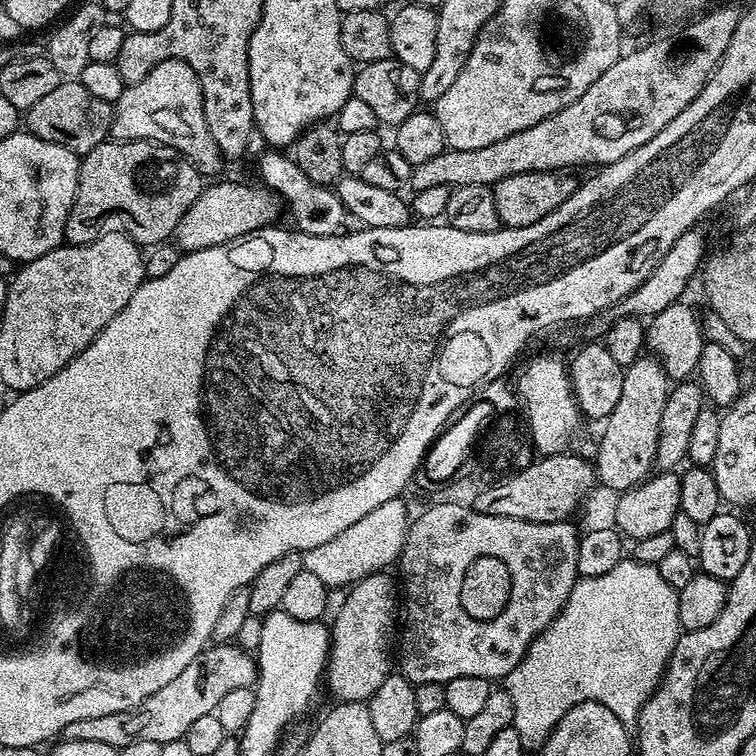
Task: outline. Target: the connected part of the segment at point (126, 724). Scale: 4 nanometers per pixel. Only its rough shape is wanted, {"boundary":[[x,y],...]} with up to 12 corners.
{"boundary":[[236,642],[202,649],[128,712],[70,722],[65,740],[185,739],[258,660]]}

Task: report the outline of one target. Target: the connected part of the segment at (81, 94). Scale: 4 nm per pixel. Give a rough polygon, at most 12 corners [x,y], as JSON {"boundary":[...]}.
{"boundary":[[68,78],[26,128],[83,158],[112,134],[113,105]]}

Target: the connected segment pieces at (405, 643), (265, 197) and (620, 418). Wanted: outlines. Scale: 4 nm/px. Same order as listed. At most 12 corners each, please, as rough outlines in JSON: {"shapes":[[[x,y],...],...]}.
{"shapes":[[[430,505],[398,672],[503,681],[578,579],[572,522]],[[217,179],[182,214],[181,253],[222,246],[277,223],[263,186]],[[651,355],[624,369],[597,481],[619,494],[656,463],[670,381]]]}

